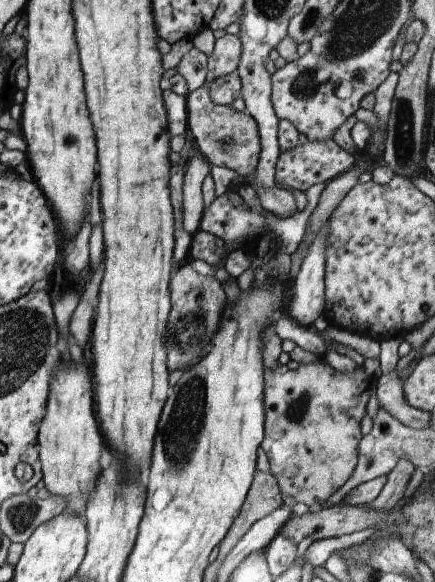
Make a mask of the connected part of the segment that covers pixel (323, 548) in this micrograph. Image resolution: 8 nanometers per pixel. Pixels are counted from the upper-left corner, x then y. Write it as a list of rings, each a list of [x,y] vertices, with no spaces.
[[[370,527],[370,529],[364,529],[364,531],[357,531],[356,533],[337,538],[326,538],[313,541],[306,550],[302,560],[304,560],[304,563],[308,562],[313,566],[323,566],[328,557],[334,554],[336,550],[340,551],[350,546],[362,545],[362,543],[366,542],[379,530],[379,527]]]

